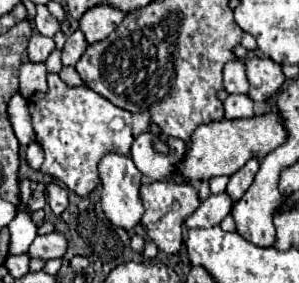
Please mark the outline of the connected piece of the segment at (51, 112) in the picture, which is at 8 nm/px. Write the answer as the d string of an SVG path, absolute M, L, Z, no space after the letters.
M49 73L49 89L45 93L33 93L27 103L37 143L45 151L41 173L59 179L69 191L81 197L87 197L97 187L97 161L103 153L115 149L129 155L131 141L149 131L149 113L129 113L119 109L87 85L69 87L57 73Z

